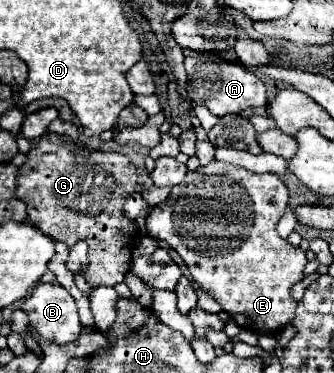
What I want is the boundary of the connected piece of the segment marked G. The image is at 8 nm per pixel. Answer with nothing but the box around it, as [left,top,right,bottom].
[19,133,137,285]

